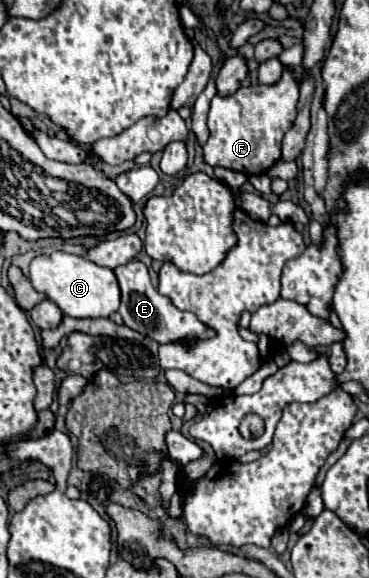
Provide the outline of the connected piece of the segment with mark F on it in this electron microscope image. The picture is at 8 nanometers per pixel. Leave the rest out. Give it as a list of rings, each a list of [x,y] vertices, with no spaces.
[[[284,69],[276,85],[240,87],[230,97],[214,97],[208,113],[210,137],[204,145],[204,159],[212,167],[226,167],[246,175],[262,175],[280,159],[284,133],[296,119],[298,81]]]

